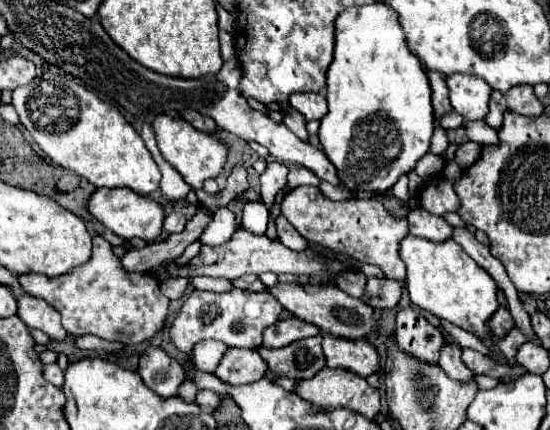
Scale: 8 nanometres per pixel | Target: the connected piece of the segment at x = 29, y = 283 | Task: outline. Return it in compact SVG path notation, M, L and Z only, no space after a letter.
M93 236L93 252L85 266L69 270L57 278L43 274L17 276L25 294L45 300L63 318L63 328L69 336L95 334L109 342L121 342L125 346L151 340L163 330L169 298L161 294L159 280L153 272L127 272L119 258L113 254L113 246L103 236Z

